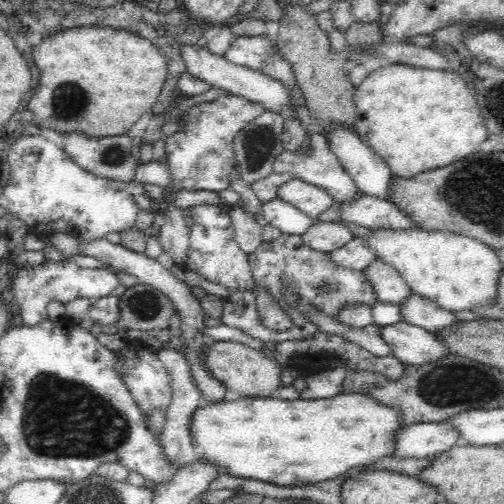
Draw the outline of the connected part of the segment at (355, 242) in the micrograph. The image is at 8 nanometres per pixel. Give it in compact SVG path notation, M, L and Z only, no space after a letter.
M353 237L350 242L346 242L344 246L332 250L326 255L332 265L353 271L364 270L372 260L376 259L376 255L368 249L368 245L360 237Z

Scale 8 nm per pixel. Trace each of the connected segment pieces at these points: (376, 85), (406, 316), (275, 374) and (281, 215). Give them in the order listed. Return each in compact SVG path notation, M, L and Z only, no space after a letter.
M392 63L386 67L379 67L368 74L360 85L355 88L354 96L352 97L355 103L353 127L358 133L358 136L382 158L386 165L388 165L388 169L392 171L392 174L401 176L402 178L412 178L417 173L440 168L440 166L448 166L448 164L456 162L458 159L466 158L466 156L480 151L482 142L486 140L486 132L488 130L486 130L486 124L484 124L484 120L482 120L482 116L478 112L478 104L476 104L474 96L470 94L464 78L460 78L456 72L450 72L450 70L432 70L424 67Z
M412 293L398 306L402 322L418 326L428 332L442 331L457 322L451 311L440 308L436 302L421 298L418 294Z
M210 341L210 344L201 351L203 366L220 382L230 390L236 390L242 396L256 397L260 392L270 392L280 383L281 366L267 358L261 351L253 350L238 342Z
M278 196L263 202L260 214L268 221L268 224L279 228L282 233L293 235L304 234L315 221Z

